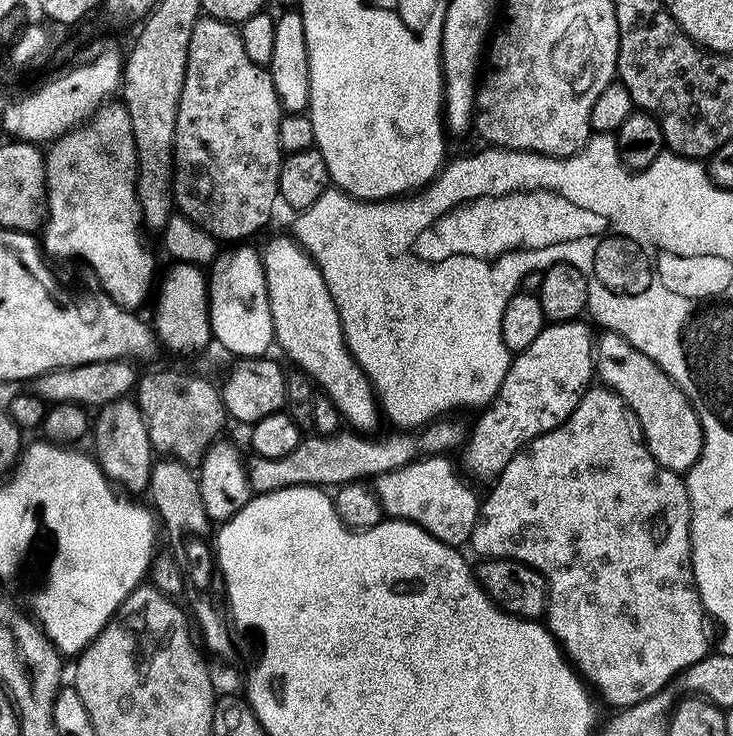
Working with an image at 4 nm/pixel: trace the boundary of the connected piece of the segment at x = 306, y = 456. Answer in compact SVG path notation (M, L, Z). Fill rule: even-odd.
M441 418L423 425L419 429L420 440L408 430L392 430L389 436L381 434L361 434L355 430L339 430L332 436L305 435L286 454L286 458L262 458L253 455L247 461L248 479L252 482L253 493L277 492L287 488L335 489L342 484L364 482L402 466L411 464L417 457L443 456L452 454L466 440L466 426L456 418Z

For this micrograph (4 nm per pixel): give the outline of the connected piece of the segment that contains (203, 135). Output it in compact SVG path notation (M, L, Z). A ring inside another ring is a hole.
M201 15L194 26L194 34L190 34L190 54L174 134L172 191L179 215L202 226L202 230L220 242L244 242L247 236L262 231L272 216L272 207L280 200L278 174L285 158L279 142L281 117L280 99L274 90L272 75L265 65L250 62L246 46L242 46L239 27Z

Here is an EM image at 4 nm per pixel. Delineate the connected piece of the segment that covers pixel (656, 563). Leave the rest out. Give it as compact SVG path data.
M607 386L589 388L574 414L570 414L570 418L566 418L562 426L534 438L518 454L514 454L514 458L510 458L510 462L500 471L491 488L492 493L483 497L480 516L472 531L470 548L477 552L477 557L517 560L544 575L548 583L546 627L557 644L564 649L568 663L591 685L601 701L604 699L606 703L613 704L611 707L616 710L634 706L650 698L655 692L669 687L681 672L694 666L694 662L698 662L703 656L709 655L708 628L704 625L706 613L692 573L692 507L688 485L677 473L666 470L652 457L633 413L617 392Z

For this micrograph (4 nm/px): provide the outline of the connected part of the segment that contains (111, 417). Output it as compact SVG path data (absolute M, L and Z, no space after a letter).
M135 399L115 400L99 409L90 428L91 440L96 447L94 459L104 471L105 478L125 493L147 493L154 463L154 449L150 442L150 434L146 430L146 422L142 418L142 410L137 406Z

